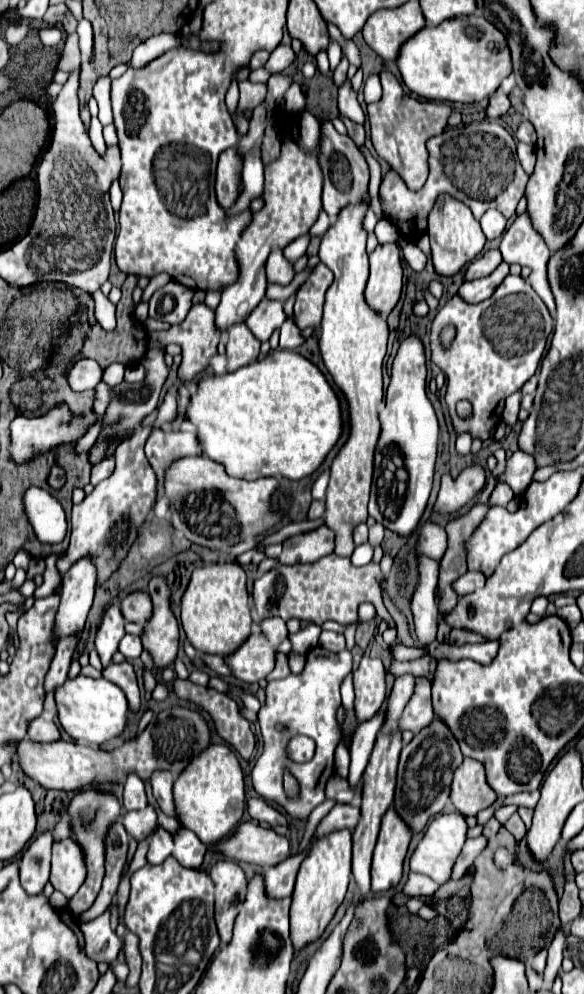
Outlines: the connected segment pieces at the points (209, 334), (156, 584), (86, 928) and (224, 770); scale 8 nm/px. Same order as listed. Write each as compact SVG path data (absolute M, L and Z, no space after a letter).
M198 302L190 308L186 320L182 324L176 324L176 326L170 326L168 330L162 330L162 332L152 332L150 338L154 342L174 342L174 344L180 344L182 346L182 364L180 364L180 372L178 376L182 380L192 380L196 374L200 374L202 370L206 370L206 364L210 360L210 356L216 354L216 346L220 342L220 330L214 322L214 310L208 308L204 302Z
M152 578L148 592L154 604L154 616L144 624L142 644L150 650L154 664L158 668L166 668L174 662L178 652L178 622L170 610L166 580Z
M106 910L102 916L92 920L90 924L80 924L86 938L86 956L96 964L106 962L112 964L118 960L118 952L122 948L120 938L110 928L110 912Z
M210 744L190 760L174 780L174 810L180 826L192 830L202 844L214 844L238 826L246 812L244 776L236 752L226 744Z

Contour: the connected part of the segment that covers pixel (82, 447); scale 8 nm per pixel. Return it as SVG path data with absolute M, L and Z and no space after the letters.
M97 414L97 416L98 422L94 424L94 426L92 426L92 428L90 428L90 430L88 430L88 432L84 435L84 437L77 442L75 448L77 454L87 453L96 441L96 438L102 428L101 425L104 418L104 415Z

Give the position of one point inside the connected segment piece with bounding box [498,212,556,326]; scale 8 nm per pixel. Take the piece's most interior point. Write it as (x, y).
(520, 244)

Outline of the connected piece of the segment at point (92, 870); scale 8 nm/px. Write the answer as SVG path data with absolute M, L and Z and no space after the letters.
M84 788L76 796L72 796L72 800L68 804L68 816L70 816L70 830L72 830L70 838L76 840L76 844L82 848L84 864L86 864L86 880L80 886L80 890L74 894L74 898L70 900L70 908L90 908L90 904L94 904L94 900L100 892L100 886L102 886L104 854L106 854L104 840L106 840L110 826L120 816L120 802L110 792L102 792L96 788Z

